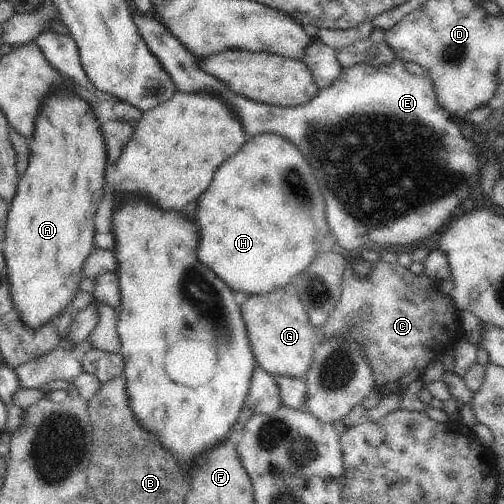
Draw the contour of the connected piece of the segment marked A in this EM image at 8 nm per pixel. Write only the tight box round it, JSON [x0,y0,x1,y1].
[1,88,106,332]

